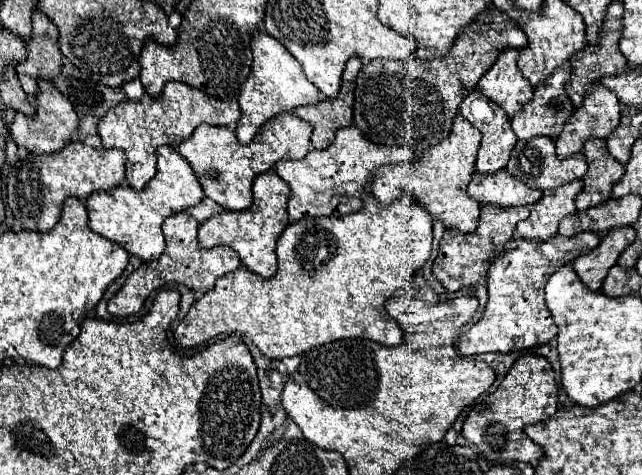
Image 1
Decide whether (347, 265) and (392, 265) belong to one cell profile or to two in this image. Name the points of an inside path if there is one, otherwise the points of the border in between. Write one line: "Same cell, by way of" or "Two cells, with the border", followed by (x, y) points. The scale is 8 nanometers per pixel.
Same cell, by way of (370, 255)

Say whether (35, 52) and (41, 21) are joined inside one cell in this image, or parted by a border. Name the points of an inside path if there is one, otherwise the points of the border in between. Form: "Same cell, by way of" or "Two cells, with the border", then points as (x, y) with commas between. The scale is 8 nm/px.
Same cell, by way of (40, 37)

